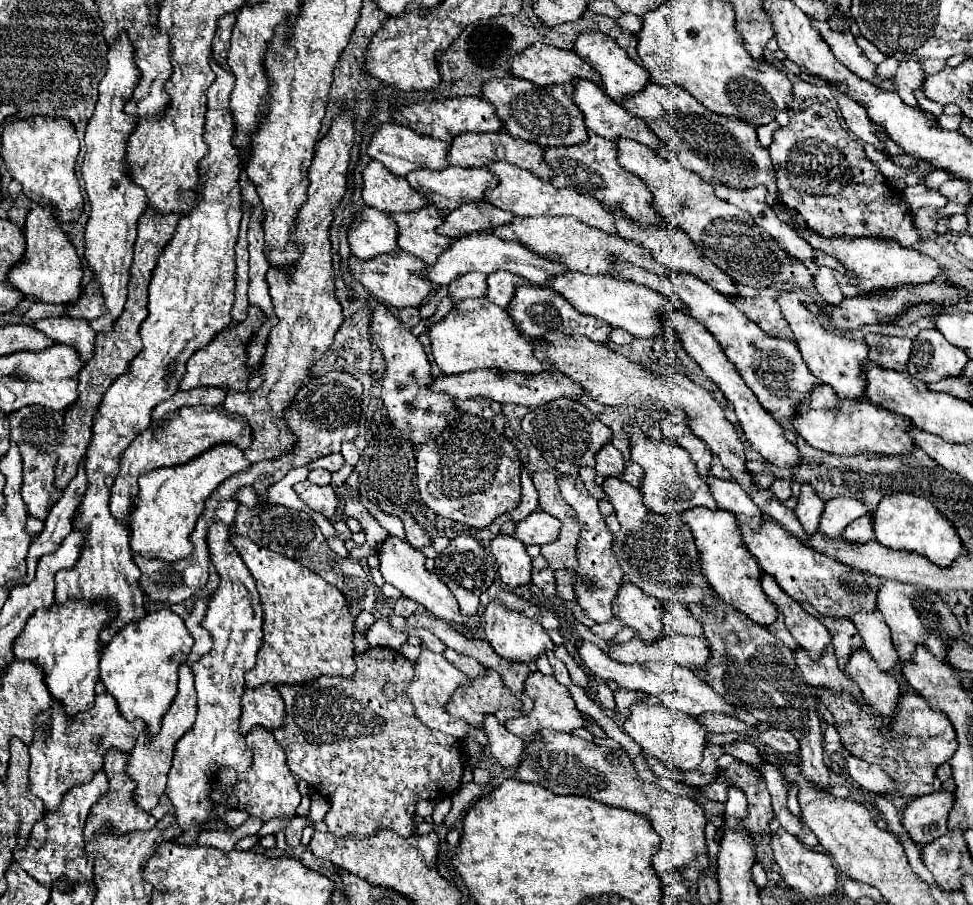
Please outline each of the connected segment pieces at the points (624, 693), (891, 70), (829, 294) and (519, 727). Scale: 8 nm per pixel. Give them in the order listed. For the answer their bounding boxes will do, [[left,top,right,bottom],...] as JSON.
[[615,688,643,716],[875,58,897,78],[813,266,845,304],[505,672,585,744]]

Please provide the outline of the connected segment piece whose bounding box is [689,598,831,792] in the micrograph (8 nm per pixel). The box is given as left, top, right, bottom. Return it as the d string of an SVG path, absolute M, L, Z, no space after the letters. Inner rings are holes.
M717 598L717 606L715 608L703 608L697 604L689 606L689 612L701 622L705 638L709 642L711 648L711 658L707 660L707 684L719 692L729 704L743 708L747 712L751 712L759 722L769 722L779 730L789 730L801 744L801 770L803 776L815 784L821 790L831 790L829 786L829 770L823 762L823 732L819 728L819 716L817 716L817 700L813 698L813 690L807 682L803 682L801 670L795 664L795 656L793 650L789 646L785 646L779 638L775 638L767 628L751 622L745 614L741 614L739 610L735 610L733 606L725 604L723 600Z

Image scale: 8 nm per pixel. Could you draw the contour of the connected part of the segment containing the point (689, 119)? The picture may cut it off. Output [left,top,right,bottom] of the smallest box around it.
[623,82,789,216]

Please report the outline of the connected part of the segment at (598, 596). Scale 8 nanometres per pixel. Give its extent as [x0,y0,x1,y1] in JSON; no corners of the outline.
[557,476,623,622]

